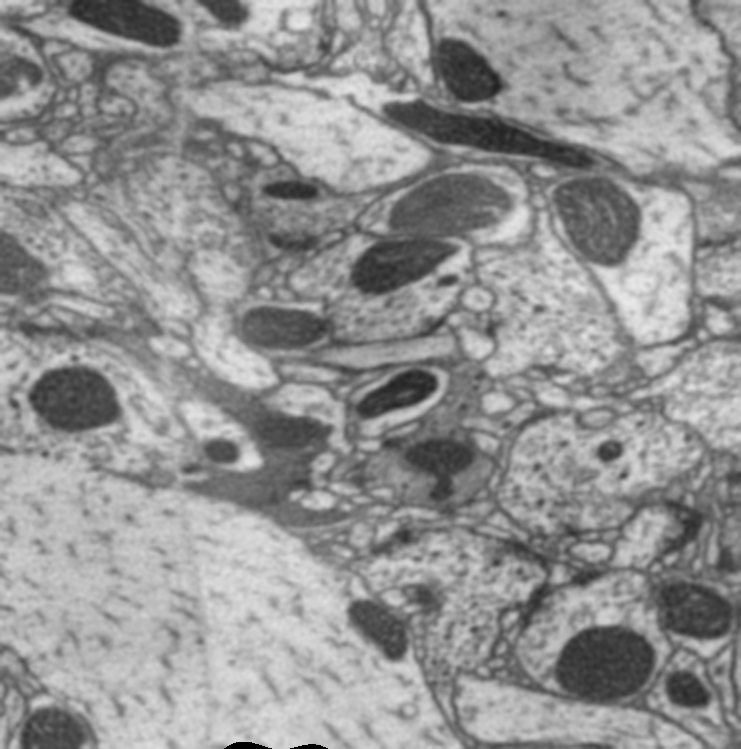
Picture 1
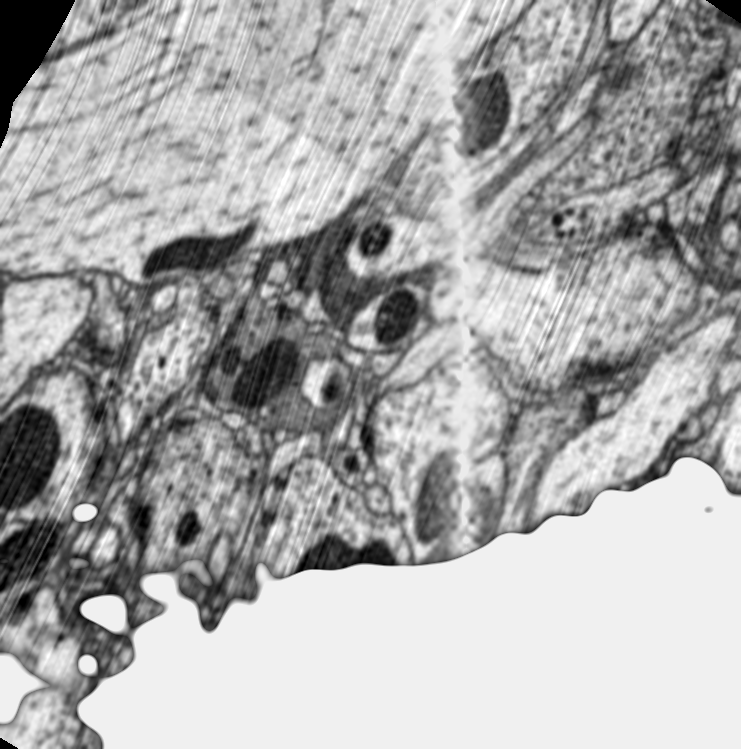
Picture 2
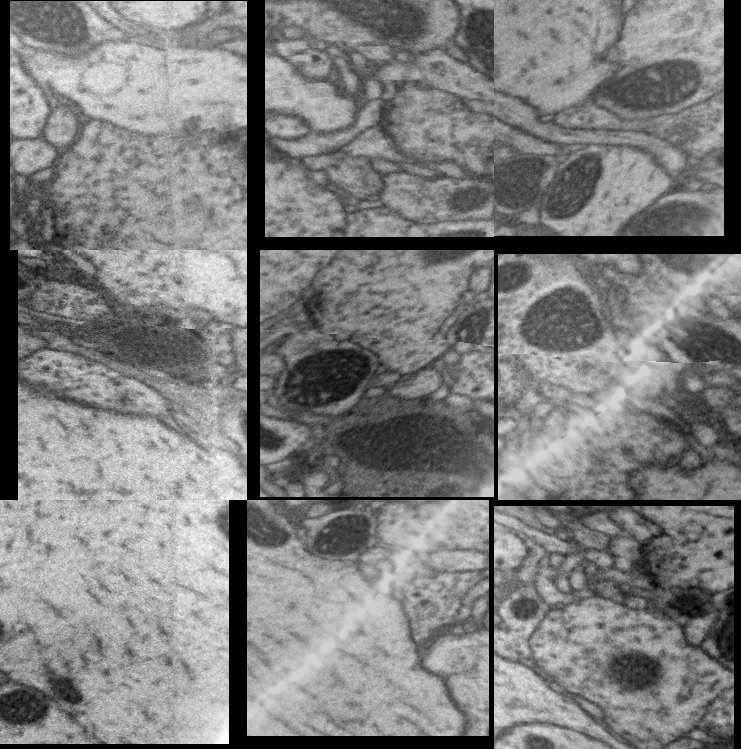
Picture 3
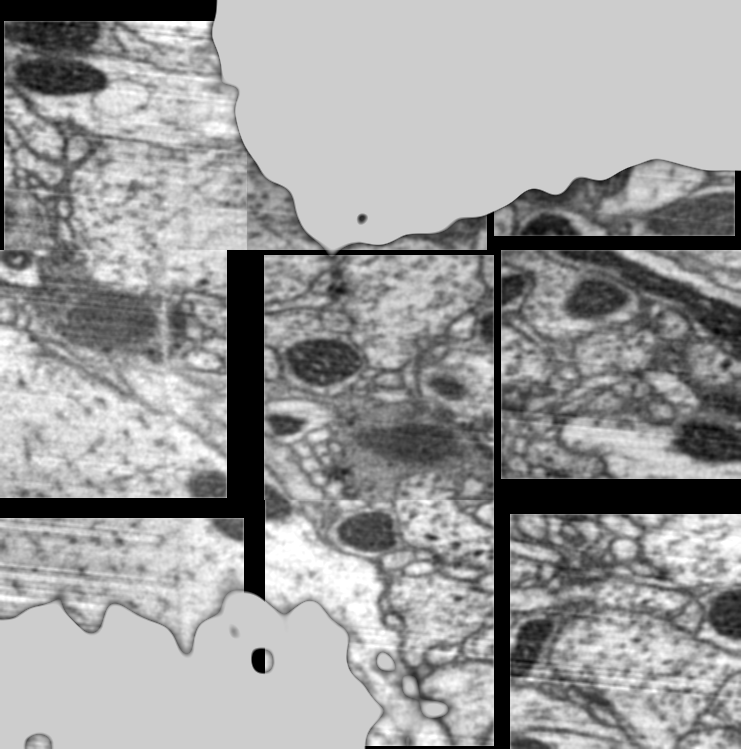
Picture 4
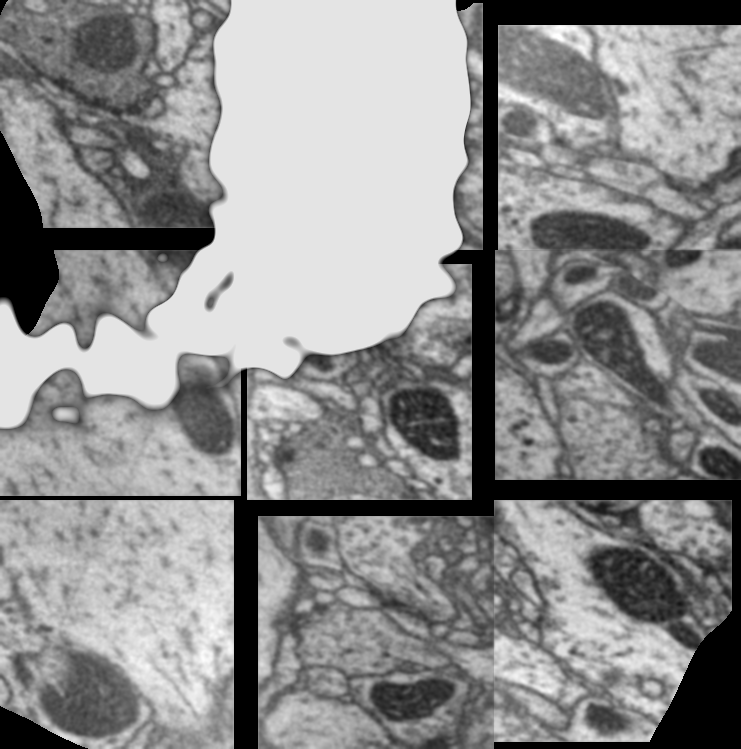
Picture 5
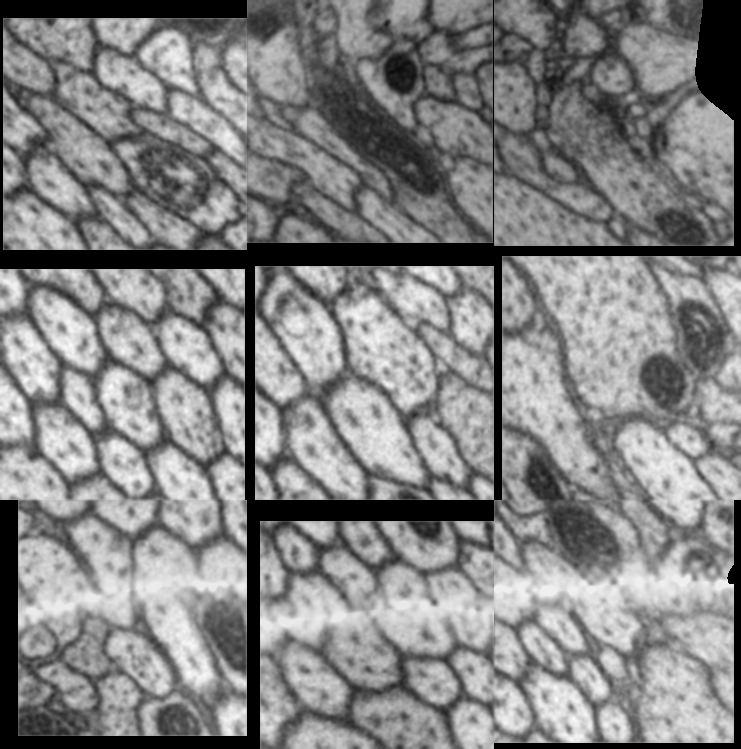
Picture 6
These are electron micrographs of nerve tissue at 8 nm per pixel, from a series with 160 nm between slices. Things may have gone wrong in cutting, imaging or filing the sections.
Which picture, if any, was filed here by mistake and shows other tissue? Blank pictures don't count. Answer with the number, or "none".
6

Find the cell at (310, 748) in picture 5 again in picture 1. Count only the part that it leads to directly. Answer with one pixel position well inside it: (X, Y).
(490, 711)

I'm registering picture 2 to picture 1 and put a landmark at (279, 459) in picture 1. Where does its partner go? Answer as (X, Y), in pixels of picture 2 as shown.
(338, 269)

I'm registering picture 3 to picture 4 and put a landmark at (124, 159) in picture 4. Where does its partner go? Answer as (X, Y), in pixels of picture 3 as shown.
(107, 147)

